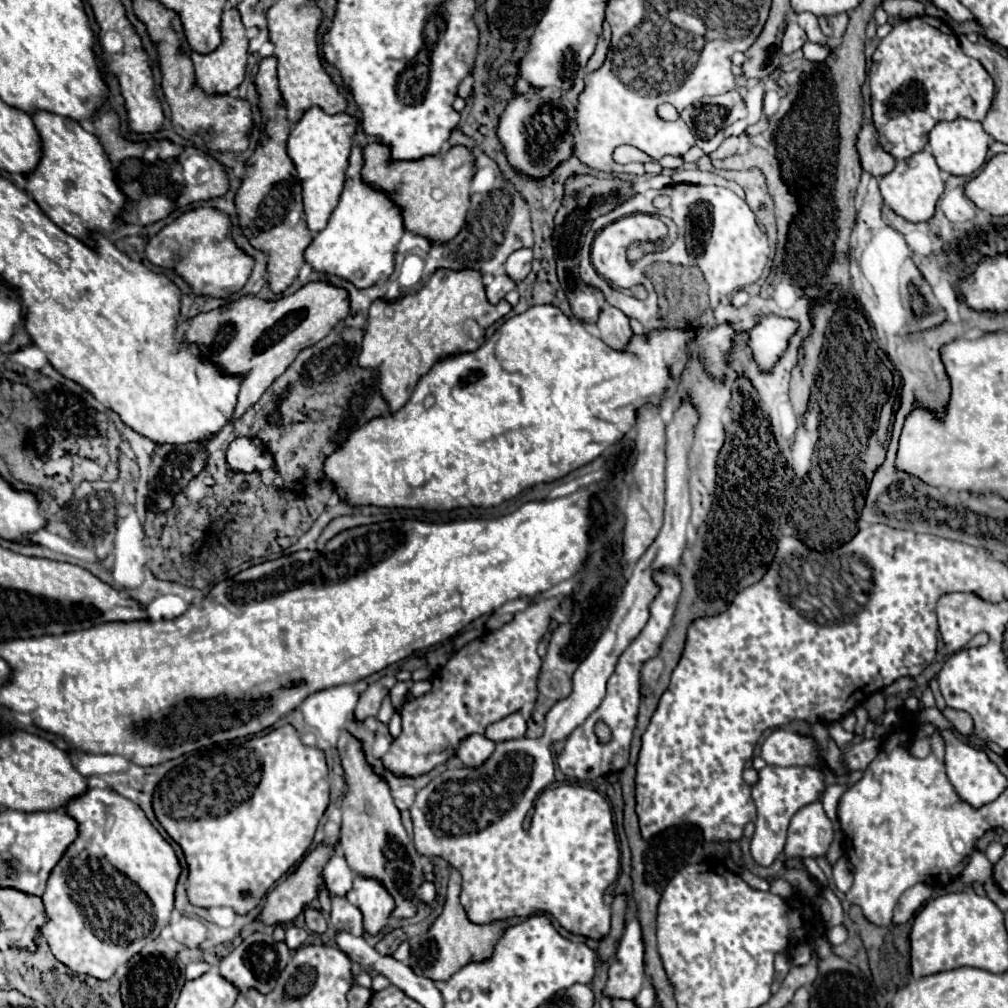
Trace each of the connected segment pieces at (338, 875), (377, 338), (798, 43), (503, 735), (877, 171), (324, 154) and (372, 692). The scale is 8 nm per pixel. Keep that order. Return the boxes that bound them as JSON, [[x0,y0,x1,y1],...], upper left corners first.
[[323,853,353,897],[359,269,511,413],[781,23,807,53],[485,711,527,743],[857,123,895,177],[287,107,357,233],[355,677,395,719]]

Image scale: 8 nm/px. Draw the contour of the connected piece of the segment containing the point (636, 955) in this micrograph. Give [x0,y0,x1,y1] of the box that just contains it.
[603,917,645,999]

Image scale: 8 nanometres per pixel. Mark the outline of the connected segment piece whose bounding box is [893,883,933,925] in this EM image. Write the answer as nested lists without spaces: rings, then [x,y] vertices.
[[[923,883],[907,889],[897,903],[897,909],[893,913],[893,923],[897,923],[897,925],[907,923],[915,915],[915,911],[931,897],[931,893],[933,893],[933,889],[929,885],[923,885]]]

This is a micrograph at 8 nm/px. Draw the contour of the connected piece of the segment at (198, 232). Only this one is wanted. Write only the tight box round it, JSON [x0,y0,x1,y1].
[145,207,253,299]

